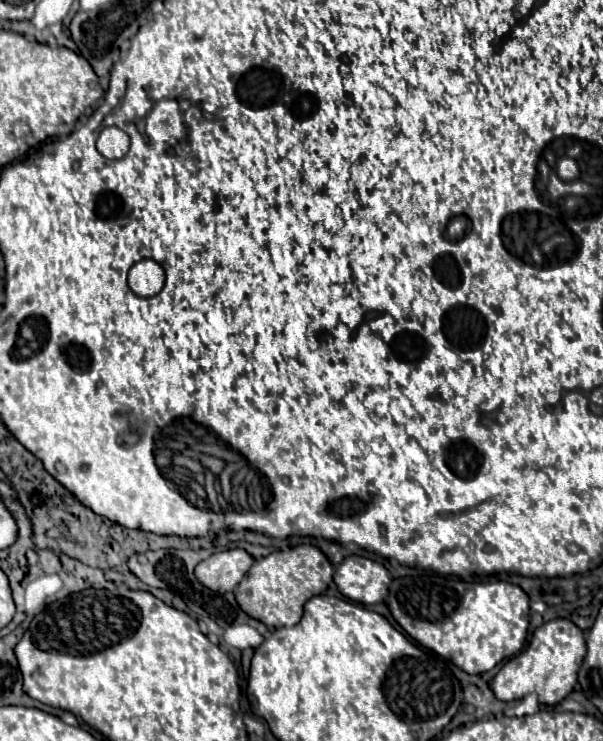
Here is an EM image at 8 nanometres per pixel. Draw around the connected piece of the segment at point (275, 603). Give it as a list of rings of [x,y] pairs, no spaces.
[[[296,545],[288,551],[274,551],[256,559],[236,589],[236,601],[246,615],[268,627],[290,627],[300,621],[302,607],[308,599],[326,593],[332,575],[332,563],[316,545]]]

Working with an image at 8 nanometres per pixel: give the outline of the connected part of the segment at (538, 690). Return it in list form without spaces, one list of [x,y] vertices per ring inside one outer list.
[[[552,619],[534,631],[528,647],[522,653],[502,665],[492,681],[492,691],[500,701],[518,701],[530,693],[536,693],[542,705],[556,705],[574,689],[584,653],[586,643],[582,631],[570,621]]]

